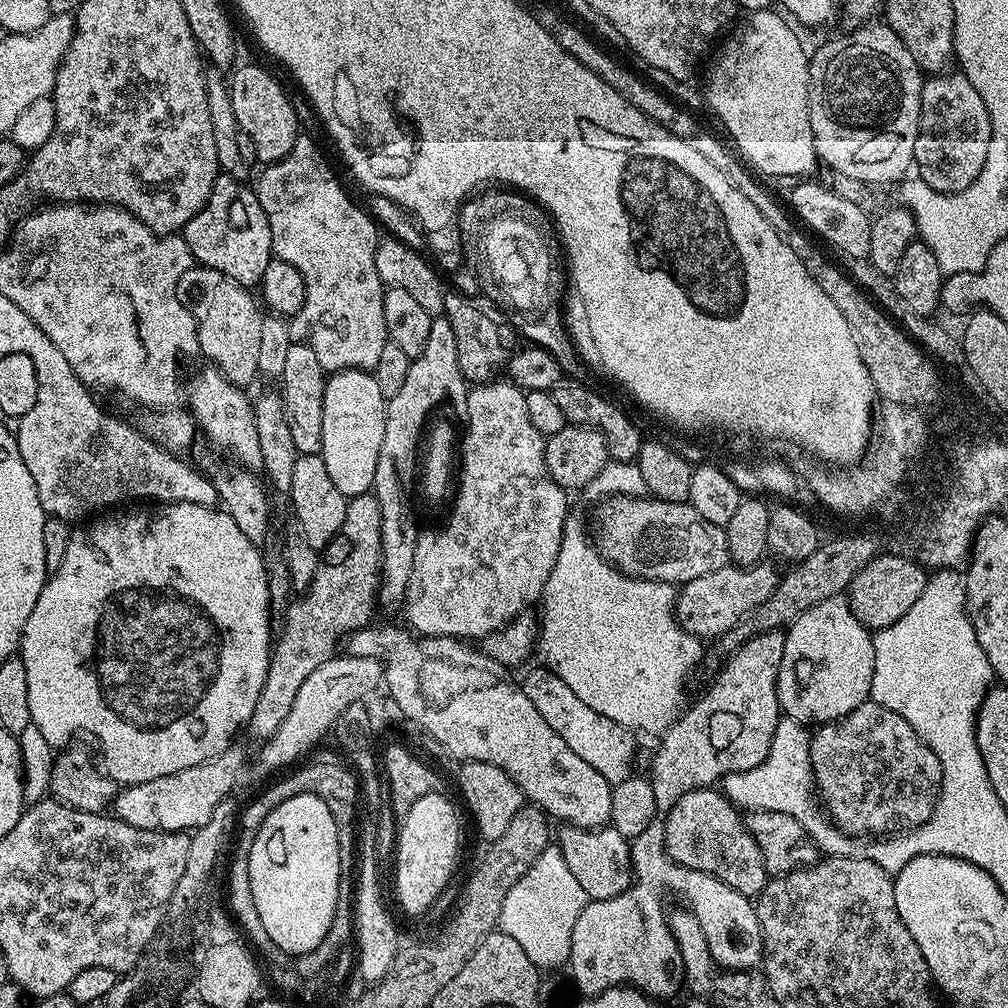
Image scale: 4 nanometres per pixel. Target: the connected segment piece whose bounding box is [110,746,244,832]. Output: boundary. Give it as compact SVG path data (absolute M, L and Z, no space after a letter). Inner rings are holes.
M233 746L206 762L198 762L198 766L186 766L186 770L178 770L178 774L166 774L166 778L154 778L154 782L121 787L110 805L111 811L122 822L130 822L130 826L138 826L142 830L188 832L206 826L206 822L210 822L210 814L214 814L214 806L218 806L218 802L233 795L232 787L239 782L240 775L244 772L244 756L238 748Z

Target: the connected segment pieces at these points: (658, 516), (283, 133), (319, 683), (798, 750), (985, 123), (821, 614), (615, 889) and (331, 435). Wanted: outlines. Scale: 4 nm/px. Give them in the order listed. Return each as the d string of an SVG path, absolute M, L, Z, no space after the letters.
M609 496L597 503L594 543L600 555L627 576L661 580L683 586L702 574L729 567L728 543L723 527L706 522L685 502L666 502L644 496Z
M244 64L233 74L232 80L230 76L228 93L234 102L234 118L240 131L250 134L254 142L256 160L267 166L286 158L302 128L296 121L296 108L284 93L283 86L266 69L256 64Z
M337 654L322 662L322 666L318 666L318 670L313 670L306 682L302 682L294 703L290 705L290 714L286 714L286 718L278 726L278 730L274 730L270 739L263 741L261 762L268 768L287 769L295 765L300 760L299 756L306 755L324 735L328 736L333 731L339 715L352 702L364 700L376 687L379 689L383 678L381 661L372 656Z
M777 734L770 742L770 750L754 770L742 770L724 777L722 791L737 808L753 812L777 812L790 814L794 822L806 830L806 834L816 843L824 856L842 856L857 851L857 841L840 831L828 818L827 811L818 799L812 778L810 762L811 739L804 736L784 736Z
M945 70L927 77L920 95L920 129L914 142L914 168L919 179L926 182L935 192L961 192L966 190L982 174L982 165L986 163L986 150L990 150L990 114L986 110L986 102L982 102L978 90L970 86L970 78L966 78L959 70Z
M847 595L810 606L784 632L776 693L780 711L800 724L821 726L843 719L871 697L874 678L874 636L848 605Z
M573 824L561 827L558 847L570 874L578 878L578 886L588 896L589 901L609 900L632 887L632 859L630 844L618 830L610 826L602 828L579 828Z
M347 368L331 373L324 381L322 398L322 446L319 455L326 462L326 471L338 490L346 497L372 492L378 470L378 454L382 450L382 434L386 434L384 410L386 398L378 390L372 372Z

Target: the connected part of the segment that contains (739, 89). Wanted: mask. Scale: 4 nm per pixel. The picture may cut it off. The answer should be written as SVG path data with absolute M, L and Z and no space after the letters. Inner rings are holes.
M779 11L750 12L743 18L744 24L737 23L731 29L732 37L725 42L720 57L713 62L712 69L708 72L708 104L716 111L717 118L724 123L725 130L732 135L731 143L738 149L739 155L757 173L765 172L768 176L796 176L792 178L807 177L804 176L807 172L818 168L818 157L808 117L809 53L804 53L804 44L795 32L797 29Z

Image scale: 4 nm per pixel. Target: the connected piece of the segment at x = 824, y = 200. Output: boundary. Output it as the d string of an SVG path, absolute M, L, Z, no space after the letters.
M796 182L789 194L788 200L792 203L791 211L796 211L795 219L809 233L817 232L832 248L837 248L842 255L848 256L849 261L866 260L870 254L870 230L873 217L864 213L863 203L855 204L850 198L842 198L827 183L804 184L808 182Z

